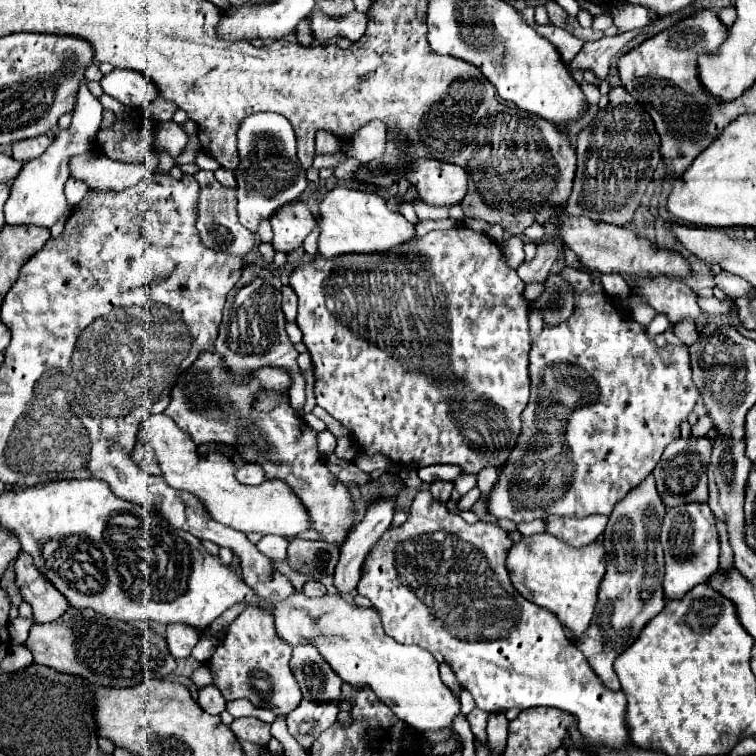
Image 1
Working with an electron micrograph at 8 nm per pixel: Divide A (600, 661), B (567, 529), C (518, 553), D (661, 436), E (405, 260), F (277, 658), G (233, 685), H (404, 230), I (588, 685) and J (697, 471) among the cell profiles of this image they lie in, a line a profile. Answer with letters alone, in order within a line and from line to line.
A
B
C
D
E
F G
H
I
J

